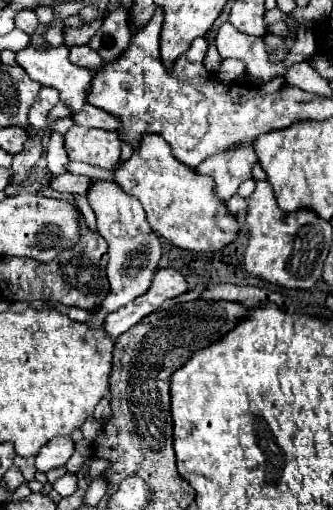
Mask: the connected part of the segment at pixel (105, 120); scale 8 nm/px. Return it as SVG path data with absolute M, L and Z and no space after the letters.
M84 105L82 111L76 111L72 115L72 121L84 127L98 127L98 129L110 129L110 131L114 131L120 125L120 119L92 105Z

